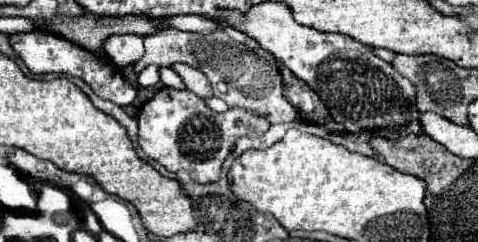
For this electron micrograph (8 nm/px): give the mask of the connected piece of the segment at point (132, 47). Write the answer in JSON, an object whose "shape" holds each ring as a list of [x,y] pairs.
{"shape":[[[122,33],[122,35],[112,35],[104,41],[104,51],[108,53],[108,57],[118,65],[118,67],[126,67],[136,63],[142,55],[144,55],[144,45],[142,45],[142,37],[140,35],[132,35],[132,33]]]}

